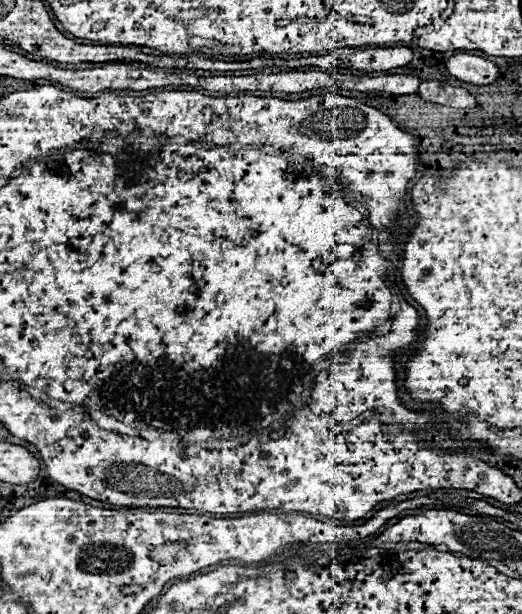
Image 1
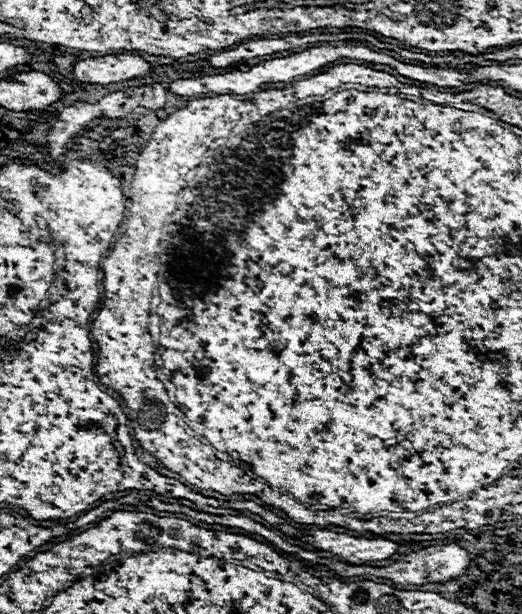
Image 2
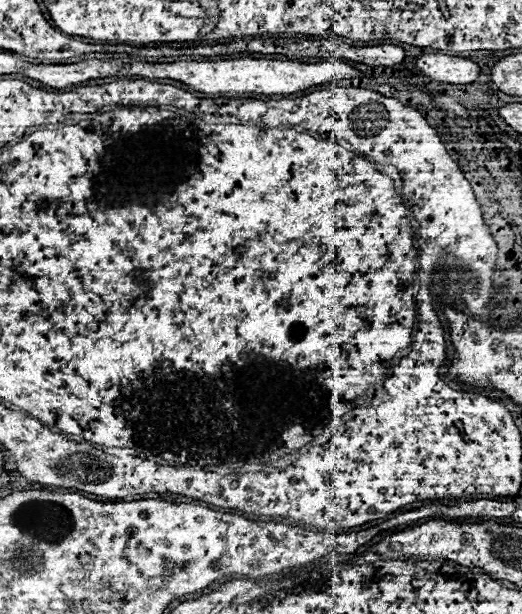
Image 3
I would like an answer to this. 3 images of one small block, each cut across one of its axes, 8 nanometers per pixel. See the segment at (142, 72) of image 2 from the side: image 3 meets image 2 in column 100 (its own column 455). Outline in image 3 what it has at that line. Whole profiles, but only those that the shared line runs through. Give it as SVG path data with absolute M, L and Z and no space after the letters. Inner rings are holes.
M426 54L416 58L416 66L432 80L446 82L446 84L472 84L480 76L480 66L460 56Z

